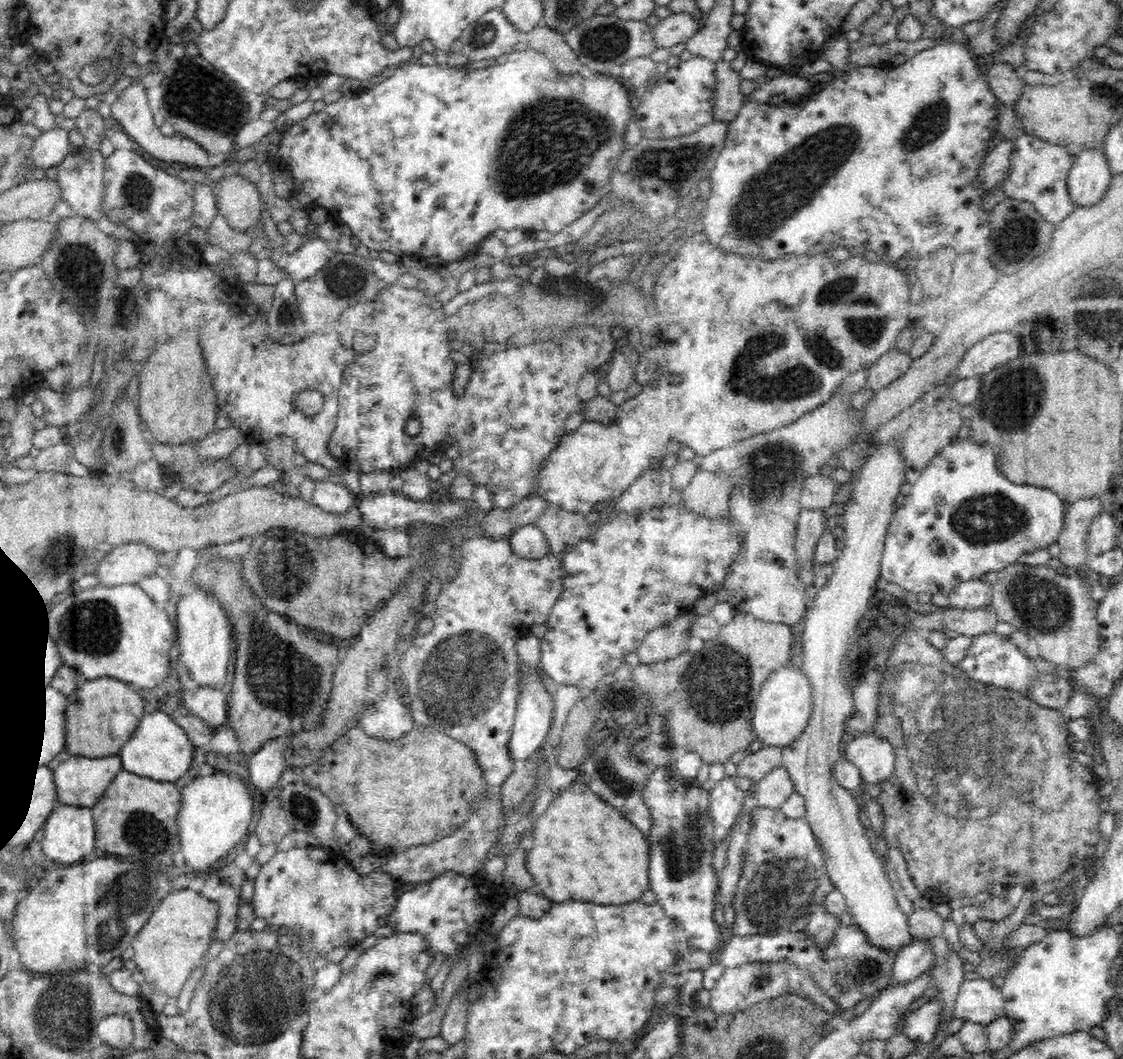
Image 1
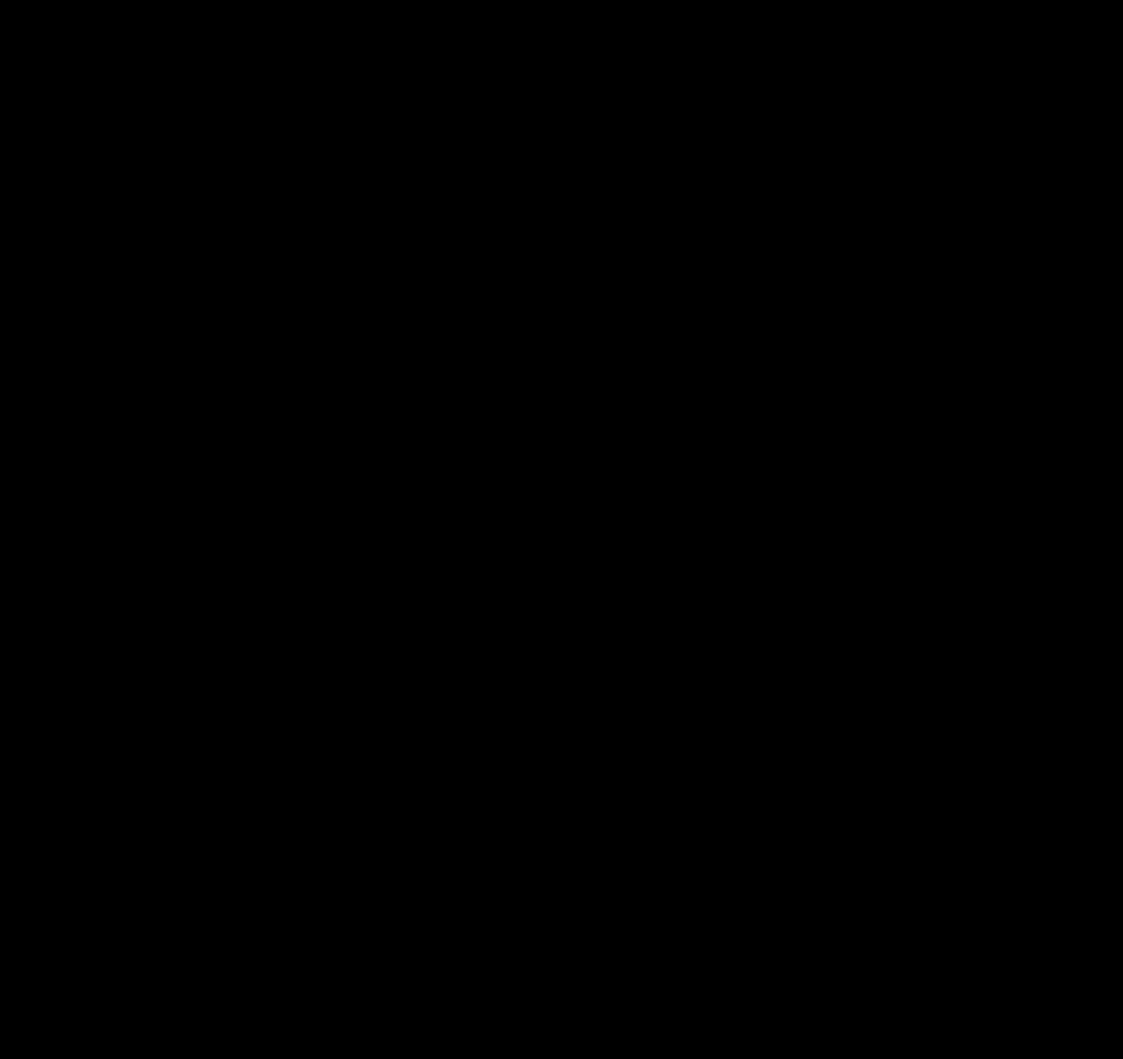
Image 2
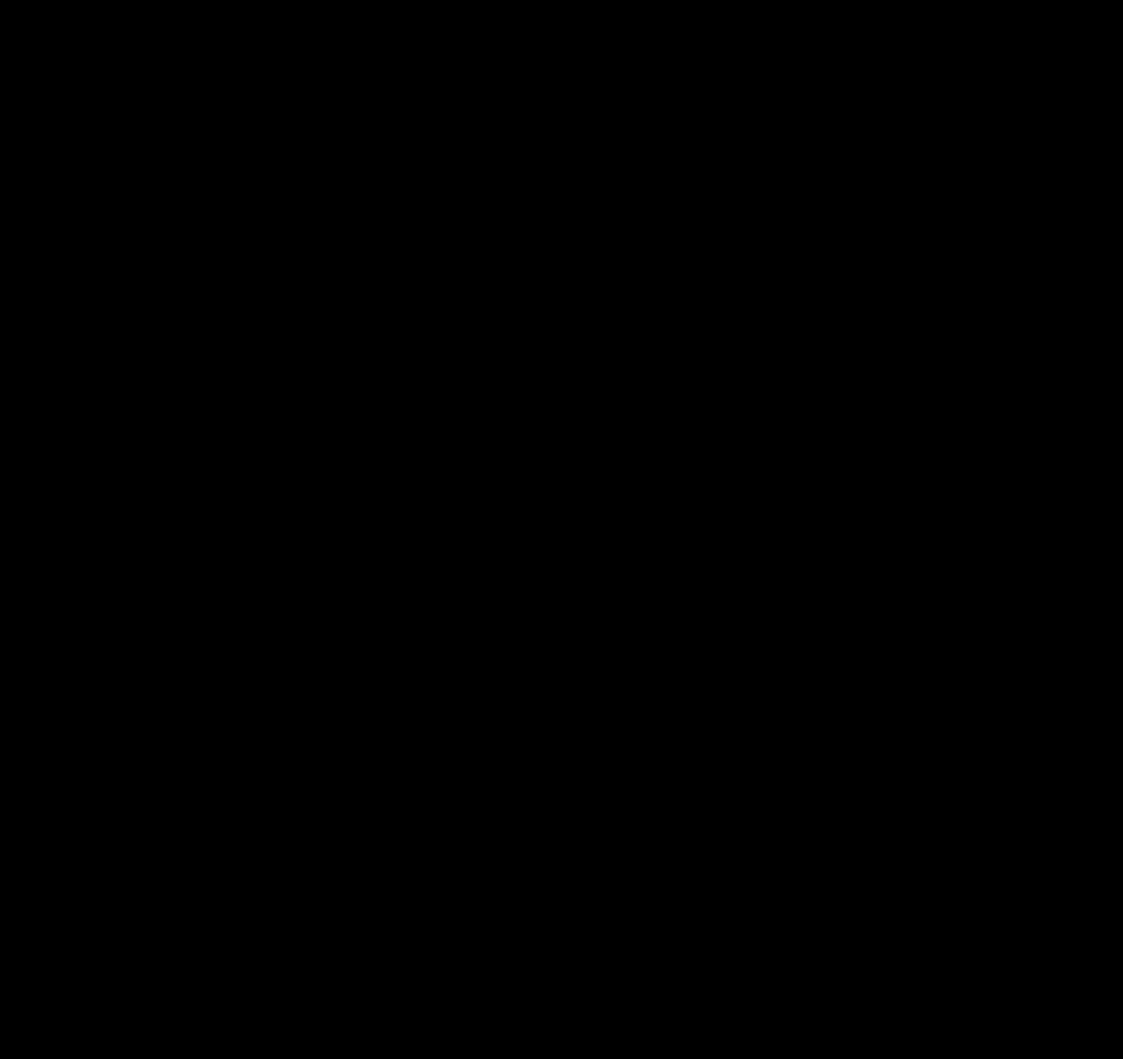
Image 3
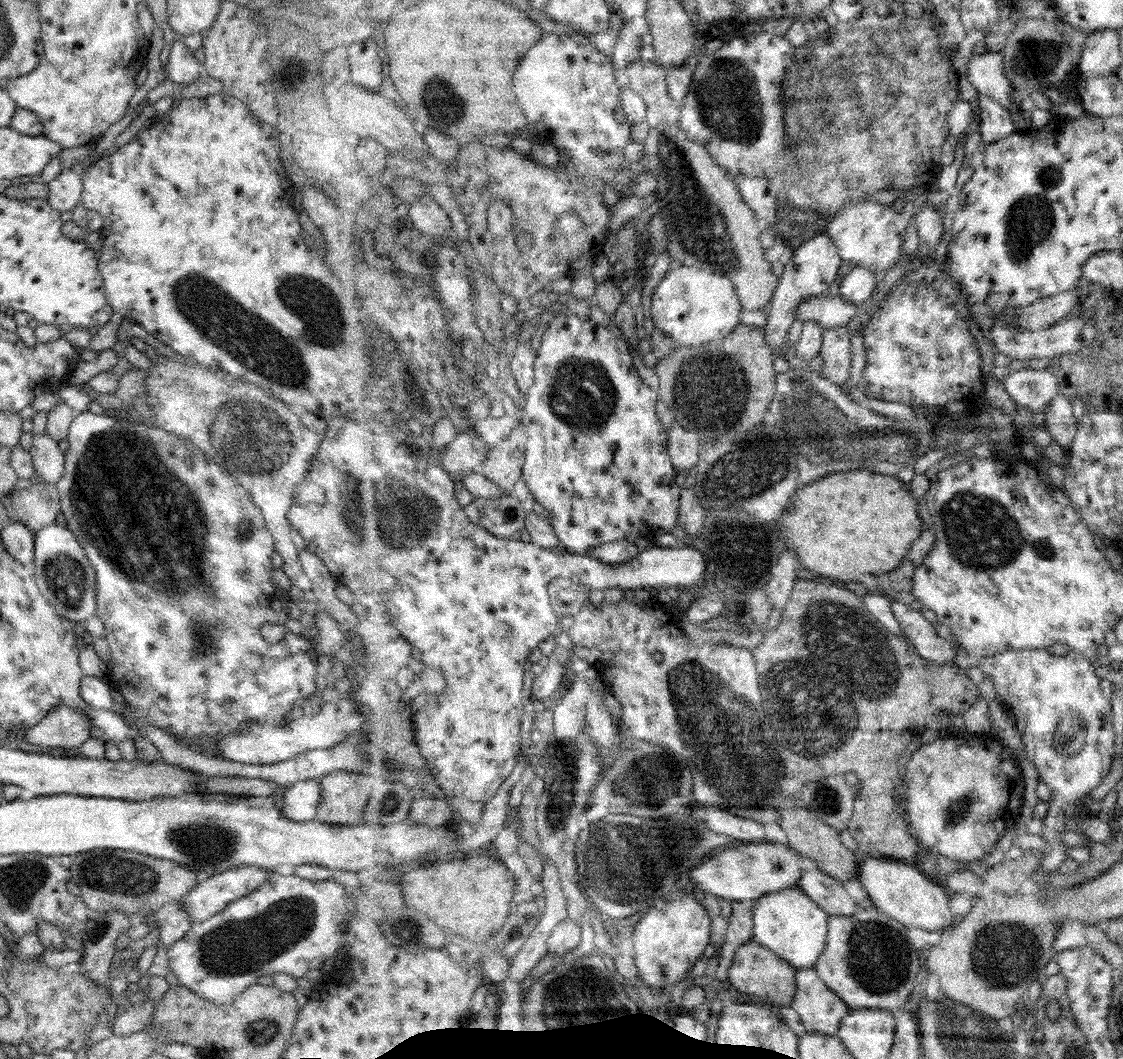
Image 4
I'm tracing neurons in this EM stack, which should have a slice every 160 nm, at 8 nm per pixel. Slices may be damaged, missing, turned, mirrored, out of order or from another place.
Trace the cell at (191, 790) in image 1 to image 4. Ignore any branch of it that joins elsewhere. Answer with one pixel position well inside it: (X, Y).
(906, 895)

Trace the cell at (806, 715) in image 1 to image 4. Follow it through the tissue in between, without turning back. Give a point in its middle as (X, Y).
(694, 307)

